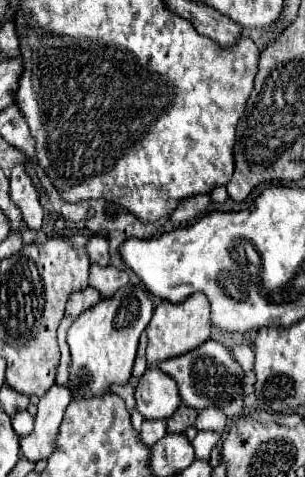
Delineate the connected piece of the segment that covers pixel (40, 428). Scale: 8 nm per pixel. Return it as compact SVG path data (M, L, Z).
M54 385L38 401L38 413L34 419L34 429L30 435L20 439L20 451L30 461L48 459L54 451L56 437L60 433L60 423L66 407L70 405L72 395L66 385Z

